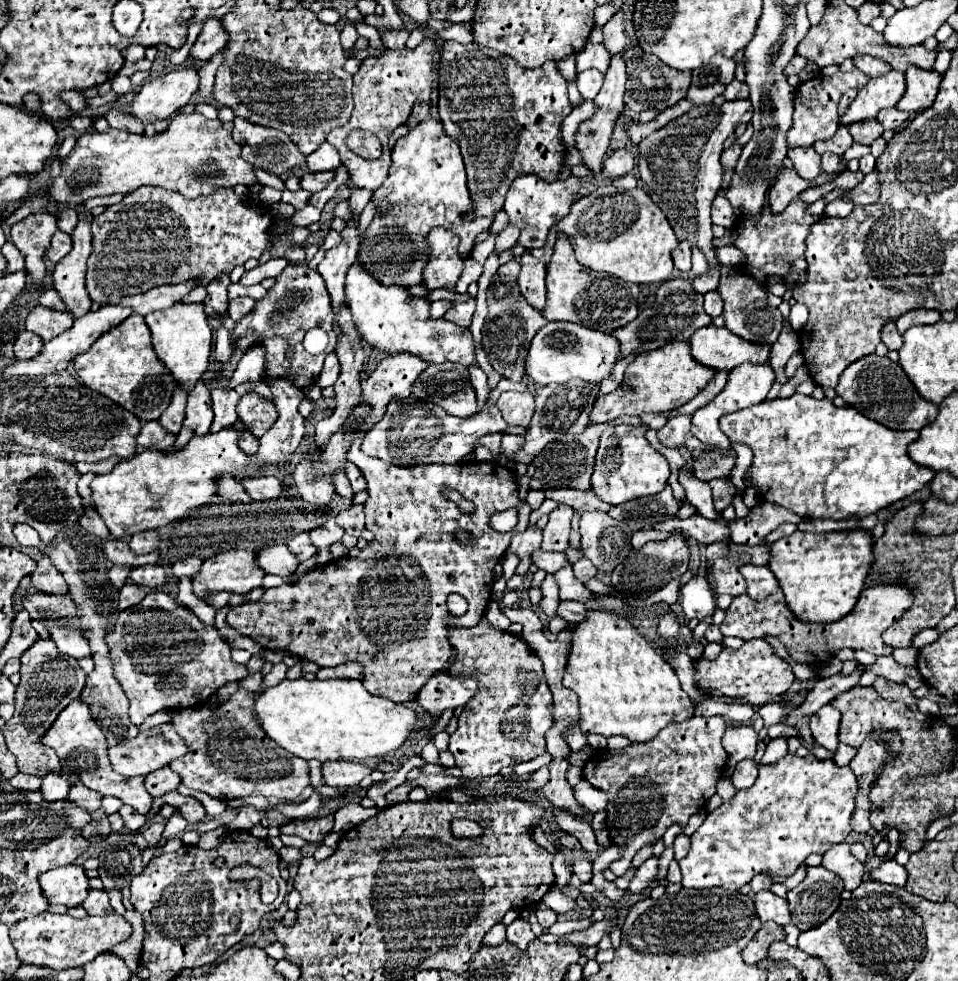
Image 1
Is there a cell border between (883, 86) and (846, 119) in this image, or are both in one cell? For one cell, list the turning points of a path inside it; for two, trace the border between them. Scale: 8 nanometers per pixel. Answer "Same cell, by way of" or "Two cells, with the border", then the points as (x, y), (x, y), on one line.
Same cell, by way of (860, 110)

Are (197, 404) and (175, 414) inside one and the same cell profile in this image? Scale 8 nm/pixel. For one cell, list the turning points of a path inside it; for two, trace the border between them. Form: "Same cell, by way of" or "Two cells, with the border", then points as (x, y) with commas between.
Two cells, with the border (177, 435), (181, 431), (183, 422), (185, 421), (188, 391)

